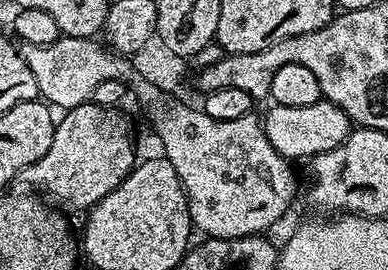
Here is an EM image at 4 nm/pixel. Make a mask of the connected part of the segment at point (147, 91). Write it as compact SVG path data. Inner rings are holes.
M64 37L56 39L51 45L22 45L20 49L24 63L36 79L36 87L41 100L65 111L85 105L91 100L100 83L108 79L123 81L140 104L146 108L150 121L154 124L154 133L162 144L161 152L176 167L176 175L186 192L186 202L190 204L190 219L195 230L198 229L207 238L252 237L265 234L286 212L298 193L298 177L287 158L282 157L276 147L268 141L268 135L262 121L253 112L240 119L212 119L212 115L202 112L201 108L185 105L177 101L174 95L168 95L160 87L154 86L137 73L134 62L129 56L114 52L101 40L89 37Z

